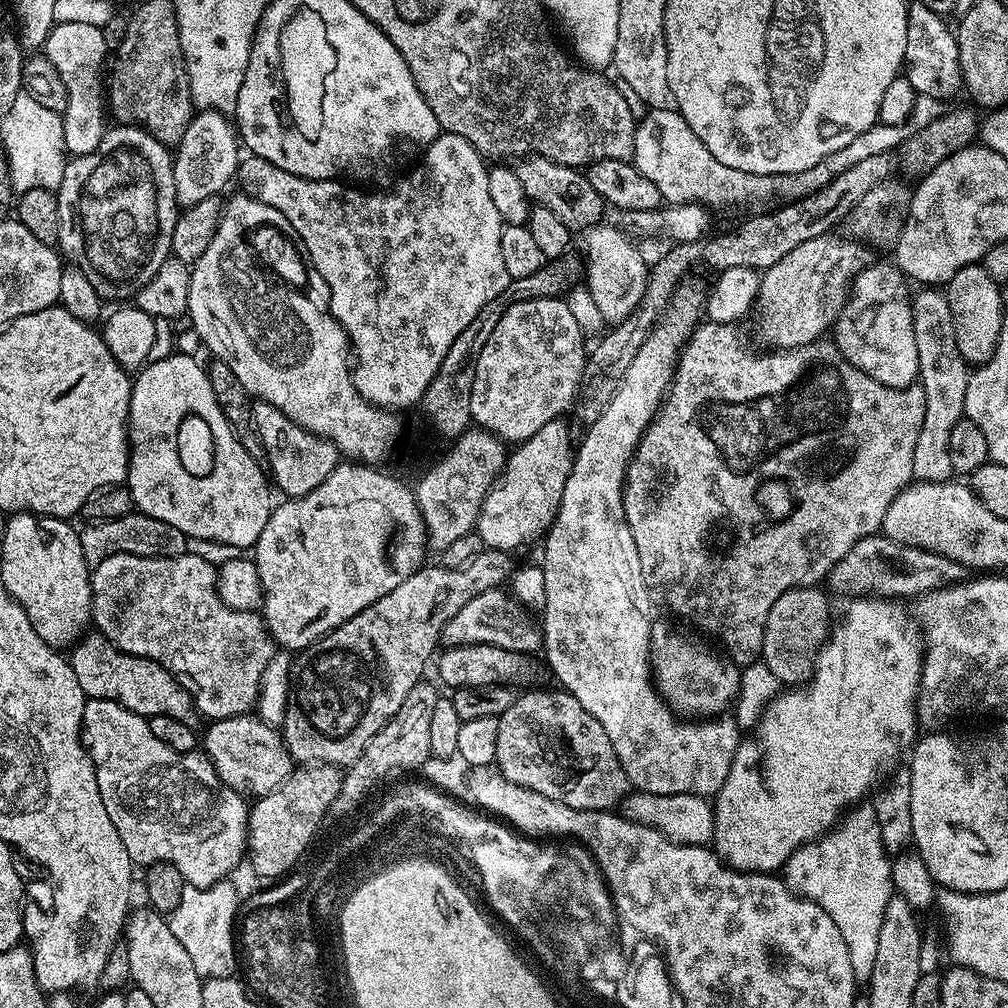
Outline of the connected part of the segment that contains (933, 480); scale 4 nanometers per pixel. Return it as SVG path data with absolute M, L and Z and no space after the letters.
M924 286L920 293L911 297L912 321L914 322L914 346L918 346L918 383L926 394L926 418L922 418L922 430L918 430L918 442L914 445L913 477L926 484L947 484L954 473L950 466L950 434L954 426L965 419L966 386L970 375L970 366L962 358L962 350L958 350L958 338L954 334L954 318L950 310L947 295L939 287Z

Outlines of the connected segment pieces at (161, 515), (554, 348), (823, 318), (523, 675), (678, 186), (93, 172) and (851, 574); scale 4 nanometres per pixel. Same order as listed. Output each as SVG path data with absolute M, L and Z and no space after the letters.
M173 354L161 360L146 363L135 373L132 381L132 393L130 394L130 410L128 411L128 443L130 445L130 455L128 458L126 489L132 496L135 511L146 514L150 518L158 518L162 522L170 522L170 526L182 530L182 534L193 541L213 540L216 544L229 544L232 548L251 549L255 546L274 507L273 489L270 487L270 480L265 469L253 456L246 454L242 442L238 442L232 423L228 421L226 414L222 414L222 410L218 406L218 398L214 398L214 390L210 386L207 371L202 367L202 364L200 368L199 362L194 357Z
M543 296L542 298L534 298L526 302L518 302L514 306L507 308L498 318L498 322L494 326L494 334L490 334L490 338L486 338L486 346L482 346L482 354L478 354L478 370L474 370L474 390L470 390L470 410L473 421L479 427L491 432L491 434L494 434L504 442L520 444L529 440L547 422L559 419L562 415L565 415L564 412L567 409L569 411L573 407L576 393L579 390L580 379L583 377L586 357L584 340L586 340L586 334L578 326L578 322L574 319L574 314L570 314L570 306L567 299Z
M834 235L811 238L762 272L754 317L769 349L797 348L821 339L840 316L852 279L874 263L869 245L847 235Z
M453 644L445 647L435 657L434 668L440 675L439 683L445 684L448 690L458 688L485 688L502 684L515 686L524 690L529 686L536 686L540 679L546 676L546 668L535 655L527 652L515 652L514 650L502 650L502 646L490 646L489 644Z
M919 94L914 101L910 115L900 124L886 125L878 122L868 130L864 130L862 134L856 135L853 142L850 142L849 145L834 151L833 154L828 154L825 158L822 158L821 162L808 168L808 170L798 171L794 174L760 175L751 174L744 170L733 169L730 166L725 166L723 162L718 161L718 158L716 158L714 154L711 154L710 150L706 149L705 143L698 138L698 134L690 129L690 124L682 118L677 109L658 110L657 108L651 108L647 115L639 119L636 125L632 163L641 174L645 175L650 182L653 182L654 186L658 187L661 197L671 205L700 203L707 207L714 208L714 206L742 204L754 199L764 200L778 195L782 197L783 201L791 202L794 200L801 200L824 188L827 184L834 181L838 175L842 174L842 172L846 172L848 168L852 168L869 157L882 154L882 152L886 151L895 151L903 147L906 141L912 138L919 130L924 130L926 126L930 126L931 122L944 117L951 112L951 109L952 104L949 100L936 99L928 95Z
M115 127L107 129L101 144L92 153L72 156L65 163L62 182L55 189L60 223L58 248L65 261L86 274L101 301L128 302L158 274L158 266L169 260L178 205L174 190L174 156L169 145L158 142L145 128Z
M877 534L862 538L862 542L858 542L854 546L854 550L850 550L850 554L846 554L846 558L842 558L842 562L835 564L826 577L826 584L829 584L834 591L841 592L841 597L844 598L853 596L879 596L881 598L912 596L911 598L919 598L925 592L933 592L939 588L949 588L952 584L959 584L961 580L969 579L969 576L969 569L965 568L957 560L951 560L930 550L906 546L892 540L889 536Z

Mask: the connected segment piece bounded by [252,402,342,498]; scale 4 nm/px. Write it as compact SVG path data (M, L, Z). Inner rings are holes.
M263 402L253 403L252 422L256 425L261 442L266 446L267 467L270 469L271 479L277 489L280 487L284 491L285 497L310 494L310 490L322 486L322 482L330 478L336 465L341 463L341 453L336 451L329 440L298 426L298 422L286 418L286 414L282 414L282 410L274 406Z

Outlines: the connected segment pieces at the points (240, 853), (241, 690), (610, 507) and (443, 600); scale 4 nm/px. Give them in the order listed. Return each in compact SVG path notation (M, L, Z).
M88 700L85 703L82 736L86 741L88 755L92 757L92 764L96 768L98 790L102 794L102 806L106 806L106 814L110 814L110 822L114 822L114 830L118 830L118 838L122 838L122 846L126 846L126 854L130 854L133 865L147 866L158 862L170 862L178 866L182 878L193 888L208 888L211 884L217 884L219 880L228 880L231 877L231 872L239 866L240 860L242 864L246 856L250 804L241 793L235 792L233 788L220 781L220 775L216 773L207 756L199 751L175 752L170 750L170 746L165 746L160 739L154 738L145 717L126 710L118 702L109 700Z
M114 554L95 564L91 569L92 624L115 648L150 658L167 668L192 693L201 717L214 721L243 716L257 707L260 680L278 648L259 611L239 612L222 602L216 590L217 565L192 555Z
M684 282L677 288L668 308L661 314L660 320L653 326L649 336L643 342L638 354L635 355L633 362L626 369L626 374L622 375L622 380L618 383L614 396L606 405L606 410L598 414L598 418L593 424L587 425L584 437L579 437L578 447L572 457L572 473L566 478L566 486L562 490L562 502L558 514L554 518L552 527L548 529L543 537L544 560L542 567L546 578L546 602L542 609L542 656L546 661L547 667L556 675L556 680L563 691L569 692L598 722L602 722L602 730L606 730L606 735L610 738L610 746L614 746L614 754L618 754L618 762L622 762L622 770L626 770L628 783L637 792L649 792L650 794L694 794L695 796L715 797L720 787L726 782L726 774L730 774L730 766L734 762L736 747L740 745L742 733L740 728L729 717L724 714L719 718L704 718L699 722L677 716L671 708L665 704L664 700L658 695L656 685L652 681L652 655L650 654L650 642L652 641L652 626L654 617L648 613L648 600L650 604L650 593L648 587L644 585L642 578L642 562L638 562L638 550L634 546L634 538L630 535L630 526L624 517L624 475L628 469L628 464L636 453L638 442L642 434L650 426L650 422L656 417L664 402L664 396L668 393L668 387L672 384L672 375L676 373L676 361L680 359L680 351L684 349L684 344L688 341L693 330L701 323L702 317L706 312L706 288L705 285L689 284Z
M484 548L474 558L457 568L422 566L402 586L390 590L386 598L378 598L374 606L366 606L354 618L342 622L332 632L326 633L320 640L299 649L290 660L290 691L288 708L284 711L282 735L293 761L300 766L334 764L347 766L353 764L362 754L366 742L398 714L398 706L406 702L406 694L421 683L424 667L437 655L438 647L444 635L446 622L470 602L491 588L500 588L511 581L514 571L513 553Z

